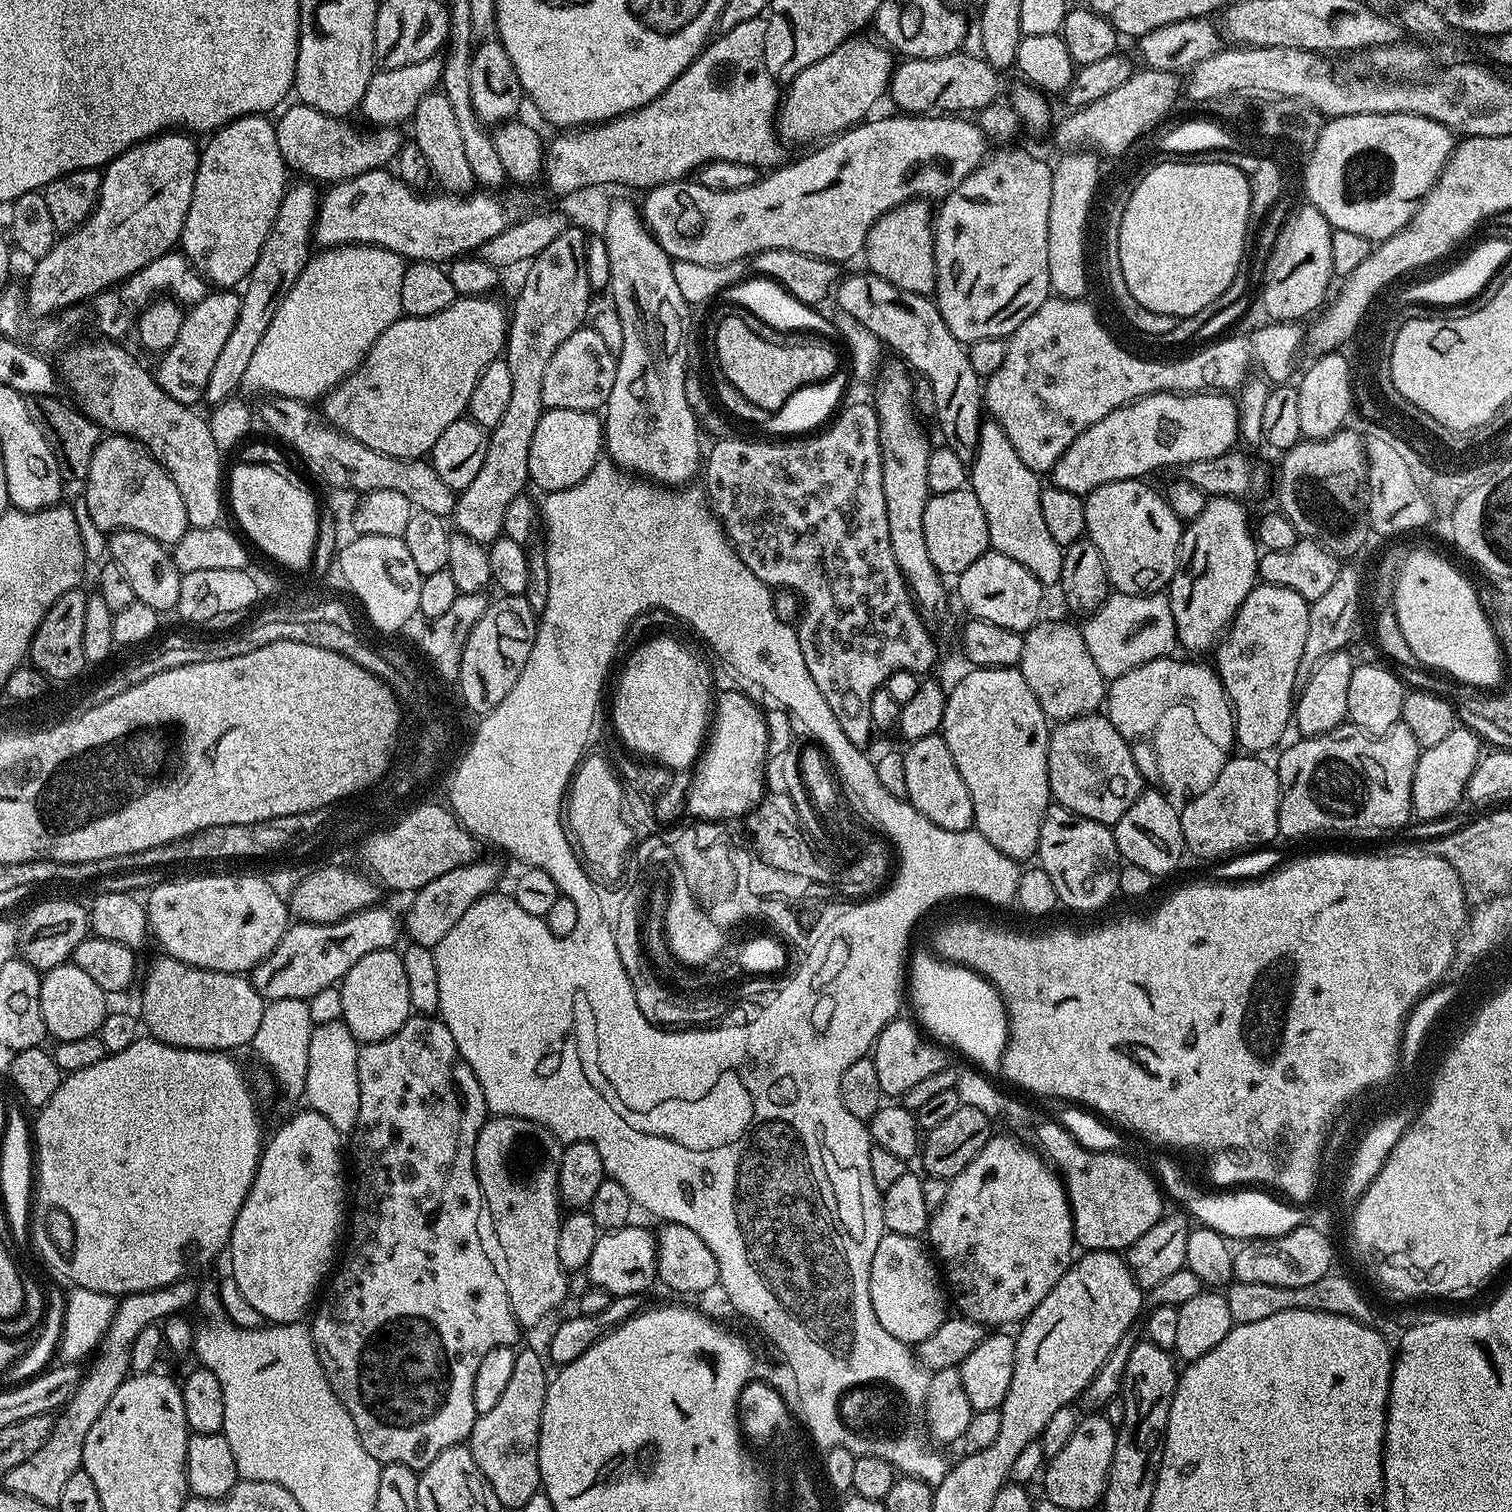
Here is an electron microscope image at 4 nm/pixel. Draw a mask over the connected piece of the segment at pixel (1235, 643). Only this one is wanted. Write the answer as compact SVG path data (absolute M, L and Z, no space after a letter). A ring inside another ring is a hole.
M1257 583L1255 588L1250 590L1250 594L1246 598L1246 602L1242 602L1242 606L1237 610L1236 616L1231 622L1227 632L1224 633L1219 644L1214 649L1215 663L1218 665L1220 680L1224 684L1224 689L1228 692L1228 698L1232 701L1232 711L1236 718L1236 744L1239 745L1245 753L1248 754L1268 754L1272 747L1279 742L1284 736L1284 731L1290 728L1294 720L1294 697L1298 692L1298 680L1296 684L1296 676L1301 675L1300 664L1302 663L1302 650L1306 646L1306 622L1308 621L1309 601L1302 598L1302 594L1294 594L1294 590L1290 590L1286 586L1274 586L1273 584Z

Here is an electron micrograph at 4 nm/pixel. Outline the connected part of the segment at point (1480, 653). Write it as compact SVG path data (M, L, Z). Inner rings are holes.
M1409 551L1405 564L1397 574L1391 604L1396 611L1398 626L1402 626L1406 643L1410 645L1410 650L1414 650L1417 661L1425 669L1435 670L1453 681L1456 679L1461 685L1477 690L1492 690L1501 683L1506 665L1496 640L1496 632L1480 604L1477 589L1472 589L1471 582L1450 561L1432 552Z

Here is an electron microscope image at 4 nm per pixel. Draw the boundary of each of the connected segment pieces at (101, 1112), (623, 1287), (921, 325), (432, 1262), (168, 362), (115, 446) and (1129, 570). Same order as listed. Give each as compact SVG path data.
M137 1038L126 1050L106 1054L94 1062L94 1066L86 1066L86 1070L67 1073L58 1090L54 1090L54 1098L39 1109L36 1124L34 1120L34 1158L40 1163L40 1188L44 1188L44 1200L64 1204L64 1208L72 1212L76 1232L80 1232L80 1244L76 1244L75 1287L98 1290L117 1298L131 1292L149 1292L185 1279L186 1274L192 1274L195 1268L210 1263L219 1252L227 1249L238 1210L242 1210L242 1202L246 1202L246 1194L256 1177L256 1167L260 1165L262 1145L266 1140L266 1136L260 1133L256 1096L243 1070L230 1057L228 1052L203 1052L170 1046L151 1038Z
M625 1226L612 1231L605 1231L594 1242L594 1254L590 1254L590 1262L586 1269L588 1284L593 1288L601 1288L603 1292L615 1298L618 1296L639 1297L653 1283L657 1283L656 1275L656 1237L644 1228Z
M863 273L845 275L839 281L834 292L834 300L836 296L839 304L837 307L850 314L852 318L856 318L862 326L866 326L871 333L874 333L881 340L883 345L887 347L889 345L894 351L898 352L896 354L914 372L915 370L920 372L918 374L930 382L930 386L934 390L934 406L936 407L934 423L940 427L940 432L944 435L943 443L950 450L954 450L954 454L958 454L958 458L971 462L976 456L982 423L982 378L978 374L974 374L974 368L970 363L965 345L951 334L933 299L904 292L874 273Z
M413 1014L408 1017L402 1030L398 1030L398 1034L382 1042L365 1044L361 1047L358 1054L358 1094L360 1095L358 1122L350 1133L352 1139L350 1172L354 1177L350 1231L346 1236L342 1259L331 1277L332 1285L330 1280L327 1285L328 1293L326 1288L323 1293L324 1301L321 1302L320 1309L318 1309L319 1304L315 1309L316 1317L314 1312L310 1327L322 1370L336 1397L340 1399L342 1406L346 1406L350 1418L354 1418L354 1426L358 1430L358 1438L362 1438L362 1446L366 1446L366 1450L381 1466L401 1464L422 1470L430 1466L430 1462L434 1462L434 1458L438 1458L442 1450L455 1444L464 1444L472 1432L477 1418L474 1410L474 1374L478 1374L478 1366L482 1358L486 1358L486 1350L515 1345L517 1343L515 1340L522 1335L522 1329L514 1318L514 1310L509 1308L509 1298L504 1295L504 1287L500 1284L500 1280L497 1280L496 1273L489 1267L489 1259L486 1258L484 1251L481 1251L473 1223L476 1220L477 1207L484 1204L484 1195L480 1192L480 1183L476 1177L474 1146L490 1113L486 1106L486 1098L482 1094L482 1086L474 1070L470 1070L470 1066L462 1058L454 1042L454 1034L450 1034L444 1021L435 1015Z
M232 290L209 291L204 299L191 305L184 313L182 330L178 330L174 346L162 353L160 365L154 368L160 389L178 402L189 406L199 405L204 400L204 391L210 381L210 370L214 370L214 362L222 346L226 346L226 338L230 338L230 330L234 330L239 313L240 296Z
M108 434L101 439L94 450L94 458L90 458L90 470L87 480L83 481L84 508L92 519L92 524L103 534L117 532L120 528L138 530L142 534L150 534L159 544L175 546L188 532L186 506L182 502L182 494L178 494L178 486L170 478L170 474L160 463L144 449L138 441L130 436Z
M1143 479L1119 480L1106 486L1098 486L1083 497L1086 510L1087 539L1098 546L1098 554L1102 554L1102 562L1106 562L1106 574L1109 585L1117 592L1134 594L1135 596L1154 596L1163 593L1171 584L1176 573L1176 564L1180 561L1180 534L1182 521L1170 510L1167 499L1160 496Z

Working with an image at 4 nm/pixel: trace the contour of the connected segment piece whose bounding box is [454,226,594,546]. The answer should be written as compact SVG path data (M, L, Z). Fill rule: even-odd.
M569 226L554 238L542 254L529 263L514 310L511 309L504 351L512 379L510 406L506 406L502 422L488 433L482 470L478 470L474 482L462 489L456 498L455 531L479 544L487 546L502 535L506 506L527 489L524 487L529 487L530 442L546 410L542 402L542 377L554 351L574 334L574 330L585 327L590 316L588 299L594 296L594 291L587 280L587 242L585 230L575 226Z

